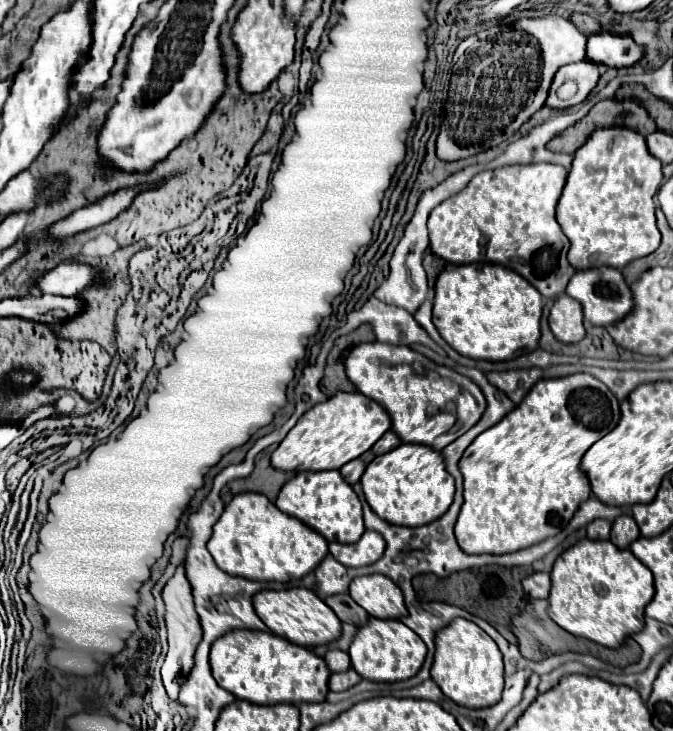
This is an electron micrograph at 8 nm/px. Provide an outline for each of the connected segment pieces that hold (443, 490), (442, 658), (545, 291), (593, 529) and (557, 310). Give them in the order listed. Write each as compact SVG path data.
M400 444L392 452L376 456L362 480L362 490L370 508L390 524L424 526L440 518L454 500L454 478L446 472L442 454L422 444Z
M456 618L436 634L432 680L440 690L466 708L488 708L500 702L504 690L504 664L496 642L474 622Z
M516 164L476 174L462 192L444 200L432 210L428 218L430 252L438 258L456 258L456 266L472 262L502 264L518 272L522 278L526 278L544 298L560 296L566 290L568 280L576 272L566 260L570 242L566 240L554 216L566 176L568 170L558 164L528 164L528 166Z
M592 520L588 526L588 538L590 540L608 540L610 530L612 530L612 522L608 520Z
M562 294L552 310L550 310L550 330L562 344L574 344L584 338L584 324L582 324L582 306L576 304L570 296Z

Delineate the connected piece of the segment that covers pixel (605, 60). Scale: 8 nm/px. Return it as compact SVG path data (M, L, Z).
M610 32L592 34L588 38L588 60L604 64L608 68L634 66L642 60L646 48L636 44L630 36L612 36Z

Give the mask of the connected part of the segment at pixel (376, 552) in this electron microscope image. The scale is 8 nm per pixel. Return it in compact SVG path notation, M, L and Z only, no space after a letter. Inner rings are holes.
M366 530L362 534L362 538L358 542L354 542L354 544L340 544L340 542L328 544L330 554L340 564L352 566L352 568L374 564L384 554L384 548L386 548L384 538L374 530Z

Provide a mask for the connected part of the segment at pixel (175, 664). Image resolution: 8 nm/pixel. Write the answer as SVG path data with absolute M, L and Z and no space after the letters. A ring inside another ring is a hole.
M178 566L174 578L164 586L162 598L166 602L166 626L168 626L168 656L162 664L162 682L166 686L166 692L172 700L178 700L178 692L188 676L188 672L194 668L194 652L196 644L202 640L202 628L200 628L200 618L196 616L194 602L192 602L192 588L190 582L186 580L184 566Z

